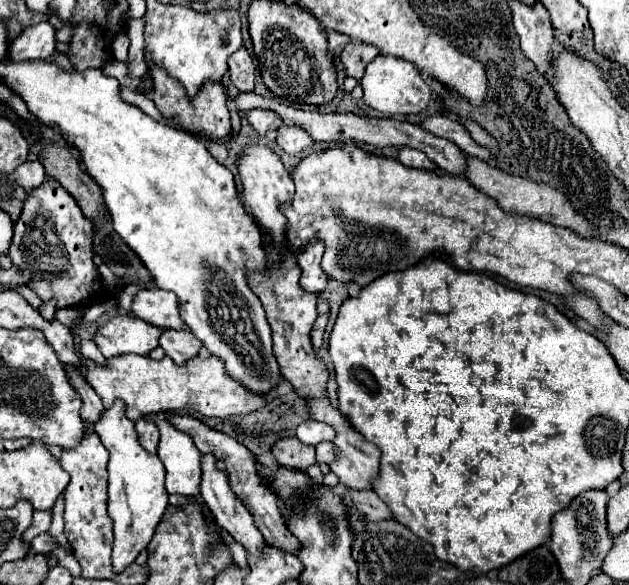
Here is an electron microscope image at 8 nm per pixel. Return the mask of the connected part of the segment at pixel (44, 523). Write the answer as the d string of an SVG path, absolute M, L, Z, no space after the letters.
M36 511L32 525L24 531L24 543L30 543L38 533L46 533L50 527L50 519L52 519L50 511Z

